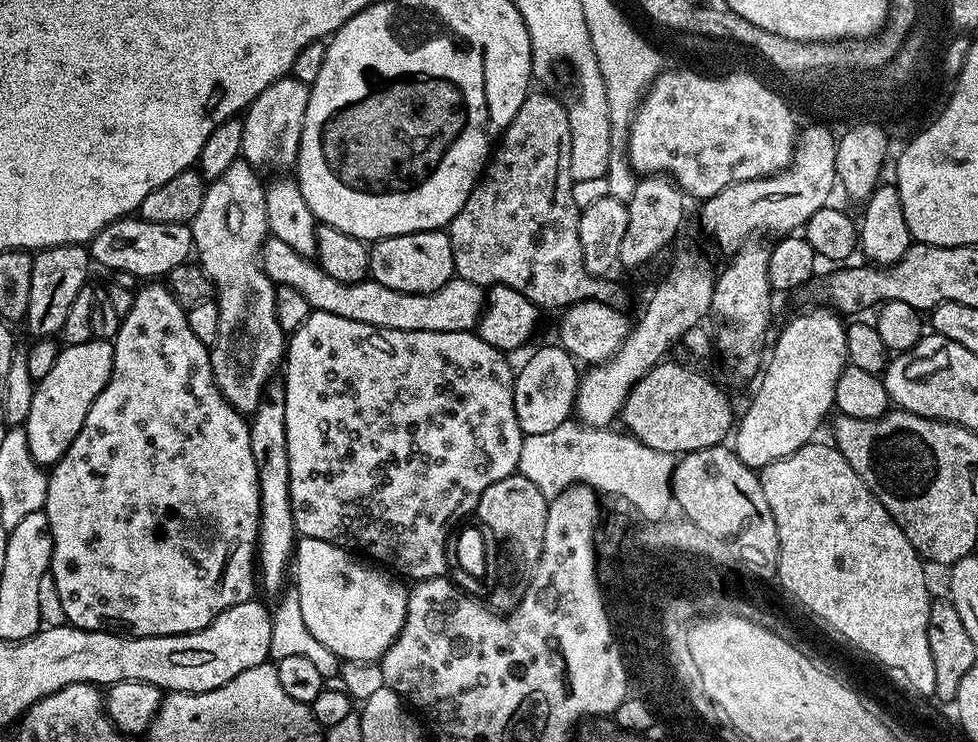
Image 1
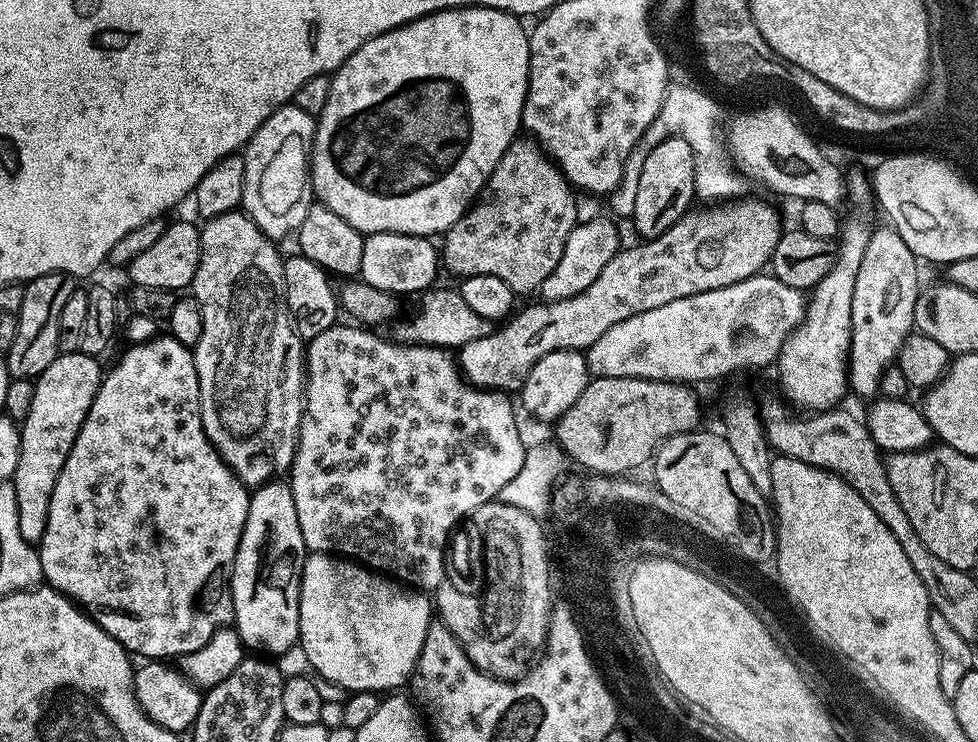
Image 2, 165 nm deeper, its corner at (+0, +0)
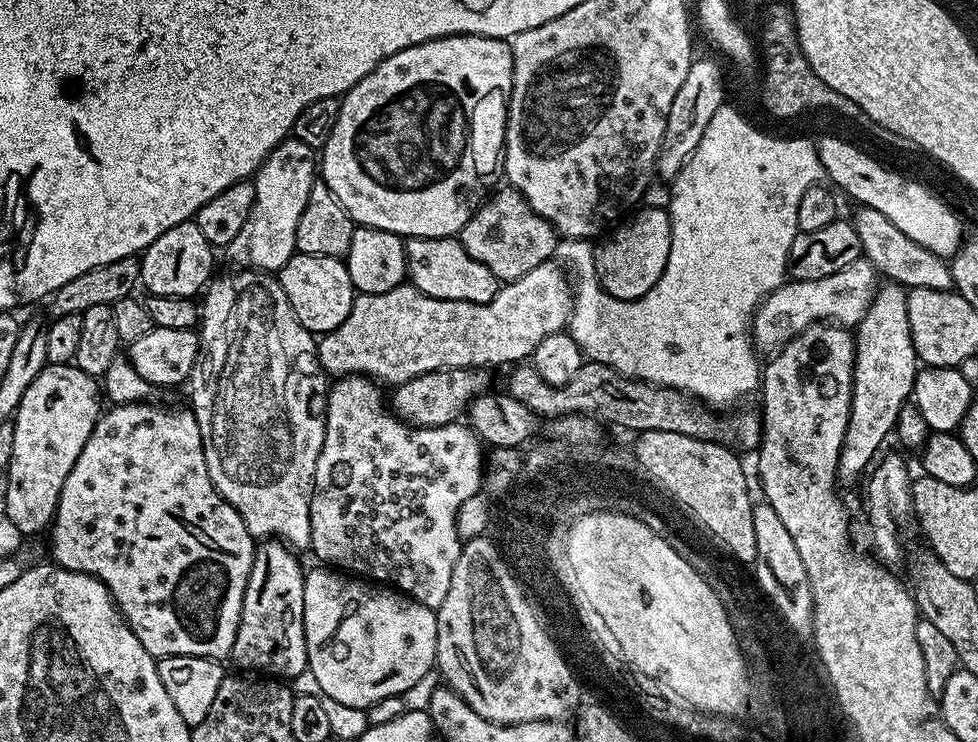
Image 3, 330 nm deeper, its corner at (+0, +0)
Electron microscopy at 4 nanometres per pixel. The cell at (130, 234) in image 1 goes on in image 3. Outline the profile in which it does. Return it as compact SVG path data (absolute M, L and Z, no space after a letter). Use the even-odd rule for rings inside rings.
M195 222L174 226L163 232L139 257L140 284L148 287L147 291L154 296L195 297L195 292L199 293L213 279L212 255L212 245L202 238L202 230L198 230Z

